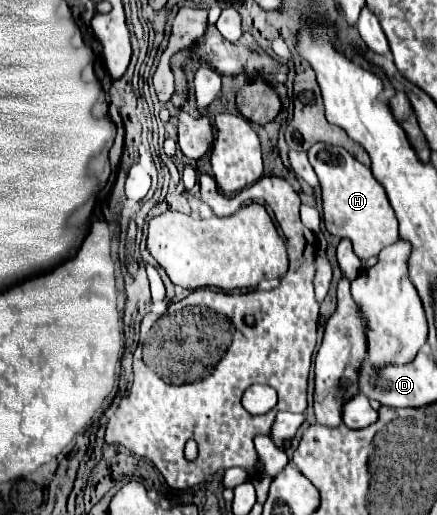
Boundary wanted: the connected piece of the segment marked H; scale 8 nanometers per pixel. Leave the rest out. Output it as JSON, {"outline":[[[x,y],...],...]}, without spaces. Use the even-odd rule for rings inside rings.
{"outline":[[[315,143],[307,151],[307,155],[313,171],[319,177],[323,199],[323,221],[331,235],[339,239],[349,239],[353,243],[355,255],[361,261],[377,255],[383,247],[399,239],[395,213],[391,211],[387,195],[383,195],[383,187],[379,187],[369,167],[361,165],[343,147],[327,143]]]}

